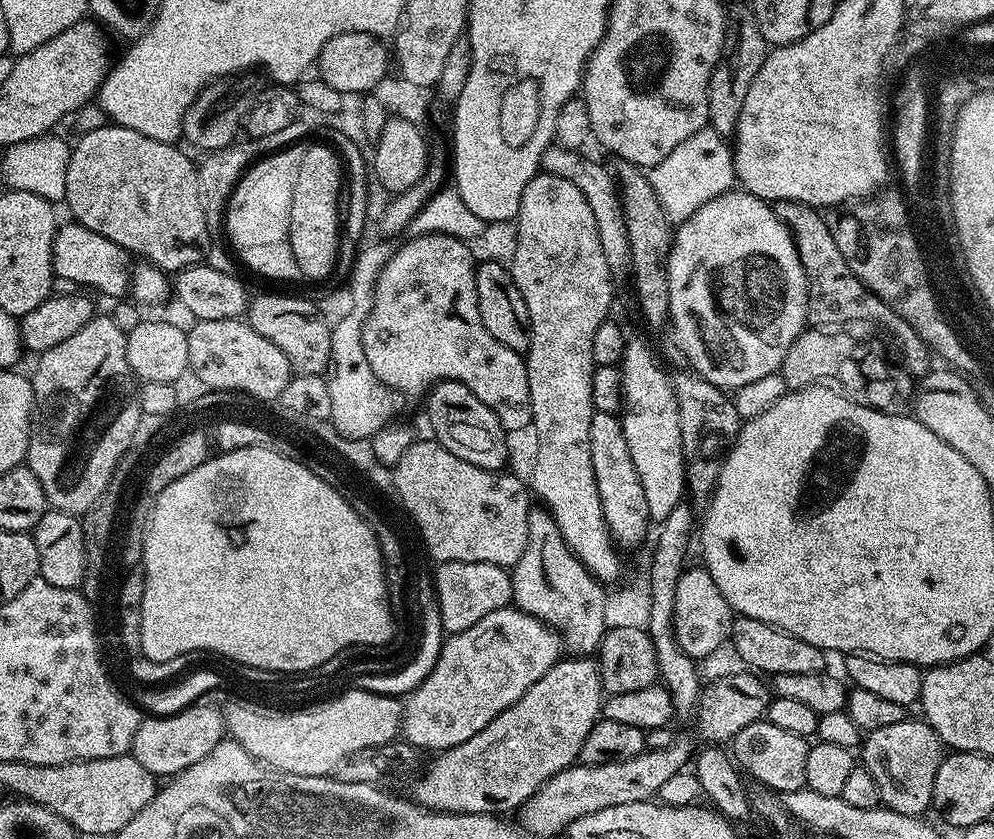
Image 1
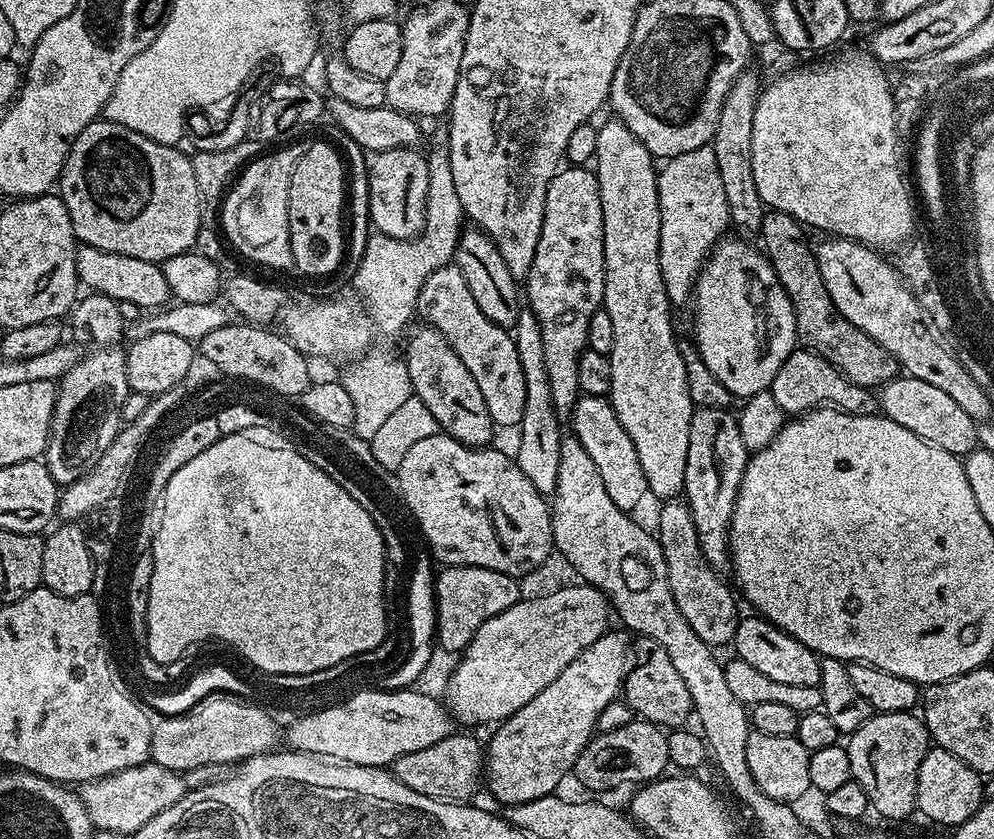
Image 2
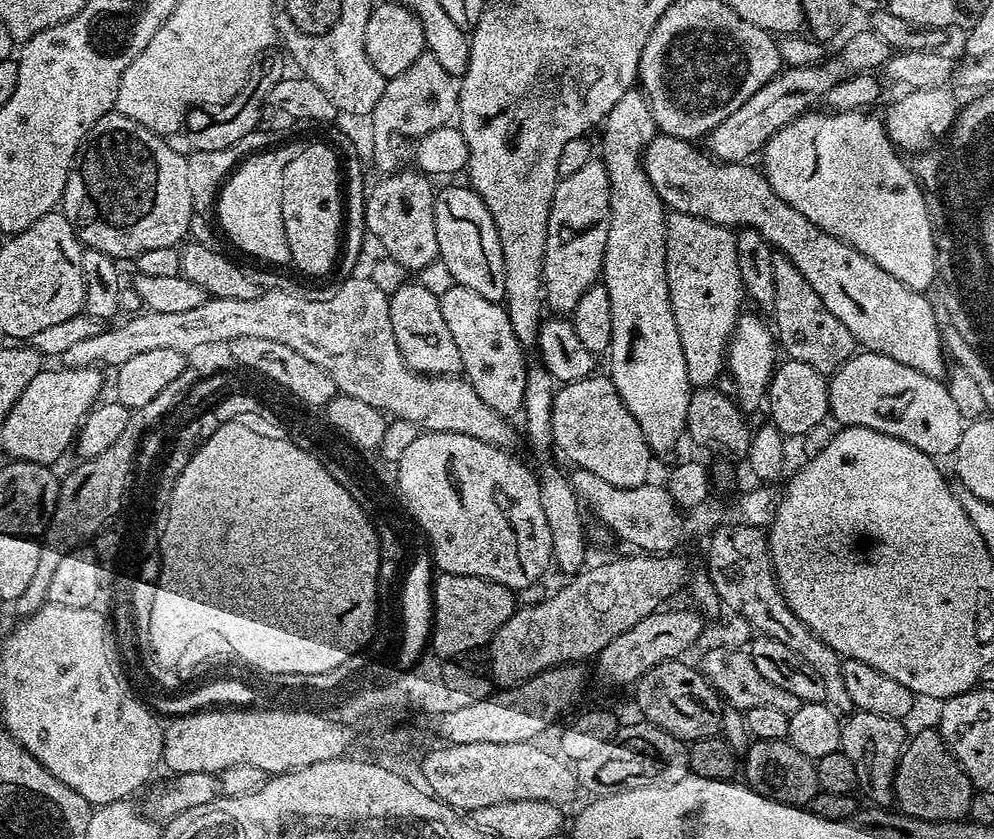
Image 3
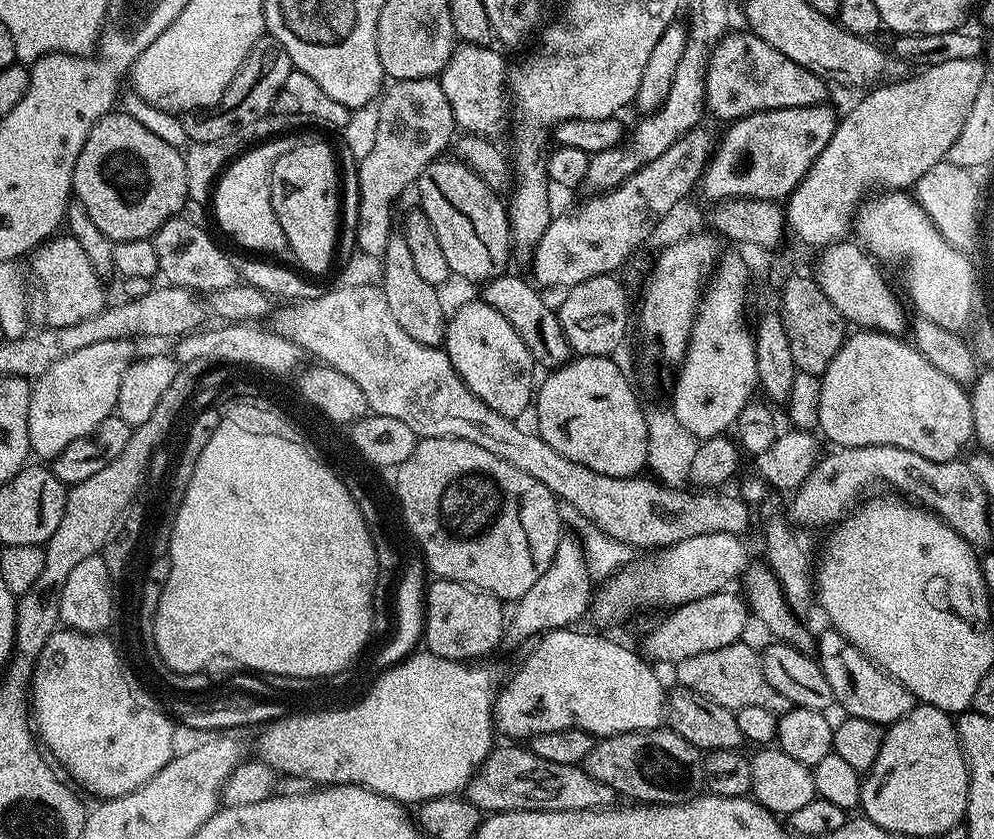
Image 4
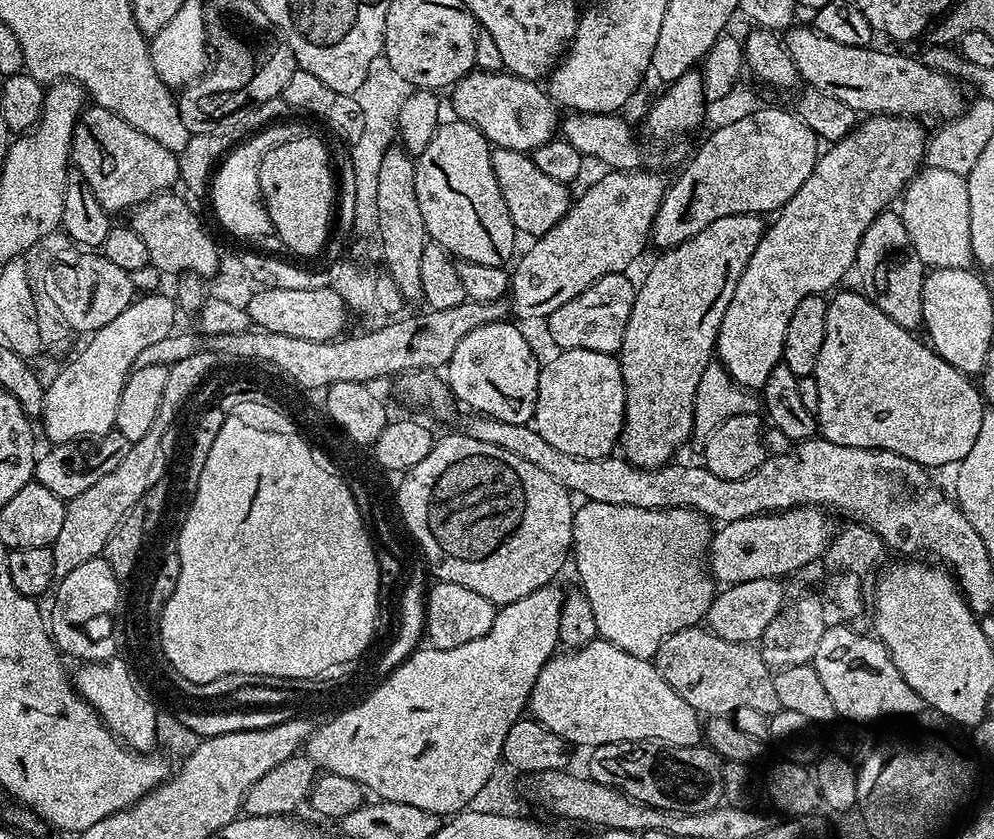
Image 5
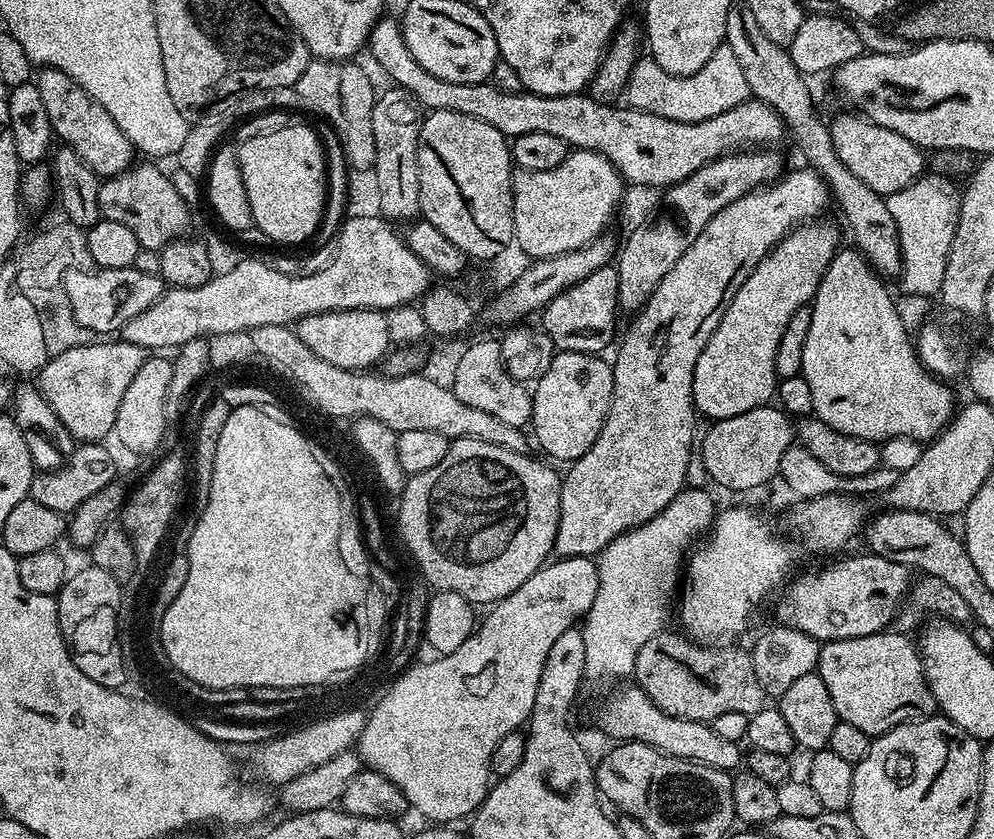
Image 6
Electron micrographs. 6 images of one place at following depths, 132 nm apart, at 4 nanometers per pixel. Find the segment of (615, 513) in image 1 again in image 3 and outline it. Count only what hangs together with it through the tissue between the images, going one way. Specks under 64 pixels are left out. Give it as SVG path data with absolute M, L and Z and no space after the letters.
M593 374L582 378L578 382L570 382L563 385L553 395L552 398L552 442L555 451L561 452L566 459L569 460L569 465L581 468L582 470L590 470L590 474L598 474L598 478L603 478L605 482L610 482L610 486L622 486L623 488L633 488L634 486L642 486L649 483L650 476L648 471L652 468L652 459L654 453L651 446L646 442L646 438L642 438L642 426L638 426L638 422L634 422L634 414L630 414L630 410L626 410L626 402L622 402L622 398L618 394L618 390L614 386L614 382L607 375L600 376L601 374Z

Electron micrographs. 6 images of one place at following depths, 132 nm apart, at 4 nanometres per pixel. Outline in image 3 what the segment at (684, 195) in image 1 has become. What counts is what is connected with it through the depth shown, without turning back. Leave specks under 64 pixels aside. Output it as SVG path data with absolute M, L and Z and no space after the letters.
M672 212L668 216L668 233L666 234L666 278L670 286L670 302L674 310L674 322L678 322L678 338L682 338L682 354L686 354L686 374L688 375L689 385L696 388L706 388L717 383L720 372L725 371L726 357L728 355L728 339L732 336L732 331L736 325L736 319L742 314L740 308L746 304L746 293L744 291L744 283L742 282L742 274L738 274L738 246L736 245L736 232L730 228L724 228L721 224L715 224L709 220L702 218L694 218L690 214L682 214L681 212Z

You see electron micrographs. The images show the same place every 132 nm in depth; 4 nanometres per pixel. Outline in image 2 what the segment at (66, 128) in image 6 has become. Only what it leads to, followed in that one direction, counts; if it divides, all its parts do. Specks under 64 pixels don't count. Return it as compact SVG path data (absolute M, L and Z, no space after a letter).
M97 118L93 124L86 126L82 134L72 143L70 154L64 163L64 169L58 181L58 195L64 200L66 210L70 210L70 222L74 226L74 234L81 245L89 244L98 250L106 250L110 254L126 254L130 258L142 258L142 262L154 262L163 265L164 261L174 258L174 254L182 254L195 249L195 239L198 238L202 227L202 205L198 194L198 182L194 182L194 170L192 161L184 156L179 147L154 142L146 138L146 134L138 134L118 122L110 122L103 118Z

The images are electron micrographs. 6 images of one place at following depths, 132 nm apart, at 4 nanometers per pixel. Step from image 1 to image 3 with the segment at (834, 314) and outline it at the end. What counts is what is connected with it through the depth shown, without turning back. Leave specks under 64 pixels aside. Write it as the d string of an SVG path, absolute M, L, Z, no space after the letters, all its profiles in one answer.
M774 251L774 302L770 316L783 355L789 360L806 362L806 366L814 366L819 372L831 374L838 371L858 351L854 334L826 310L826 302L822 302L818 290L806 282L806 274L777 251Z

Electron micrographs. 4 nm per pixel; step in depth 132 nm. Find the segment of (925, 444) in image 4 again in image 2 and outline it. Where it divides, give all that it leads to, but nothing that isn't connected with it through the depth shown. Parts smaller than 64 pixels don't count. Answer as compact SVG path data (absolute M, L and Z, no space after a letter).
M901 374L879 389L878 408L883 415L898 422L898 426L914 430L914 434L918 434L926 442L955 456L963 458L977 447L977 421L972 420L970 414L966 414L966 410L962 410L962 406L954 402L954 398L947 396L943 390L930 386L930 382L922 382L913 376Z

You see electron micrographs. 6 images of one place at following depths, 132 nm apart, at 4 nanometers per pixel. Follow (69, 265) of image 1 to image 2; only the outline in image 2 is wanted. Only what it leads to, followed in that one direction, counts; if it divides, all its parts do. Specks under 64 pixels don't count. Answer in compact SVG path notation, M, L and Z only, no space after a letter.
M85 244L76 249L76 269L85 289L101 292L115 300L134 302L142 310L160 310L173 299L170 286L166 286L163 267L154 262L142 262L142 258L130 258L126 254L110 254Z

